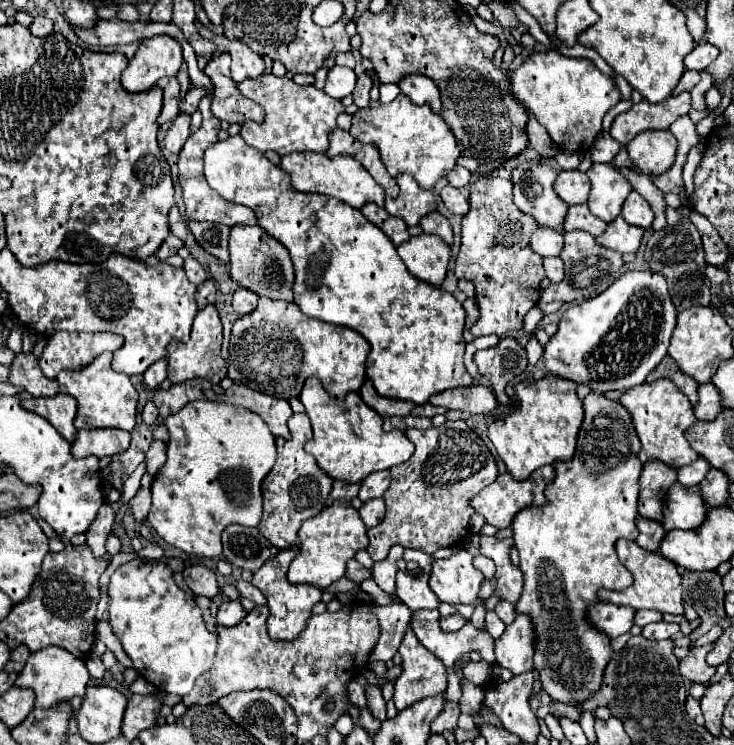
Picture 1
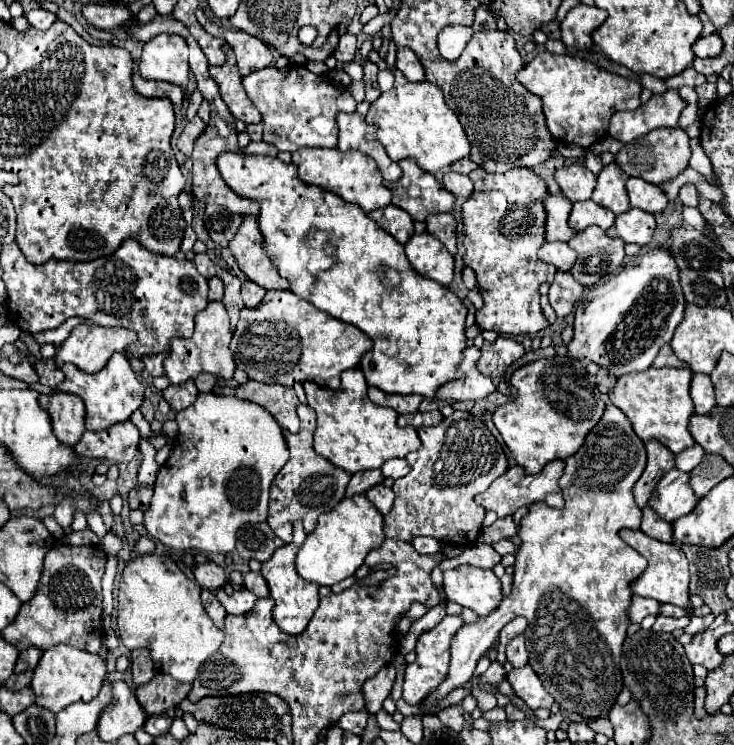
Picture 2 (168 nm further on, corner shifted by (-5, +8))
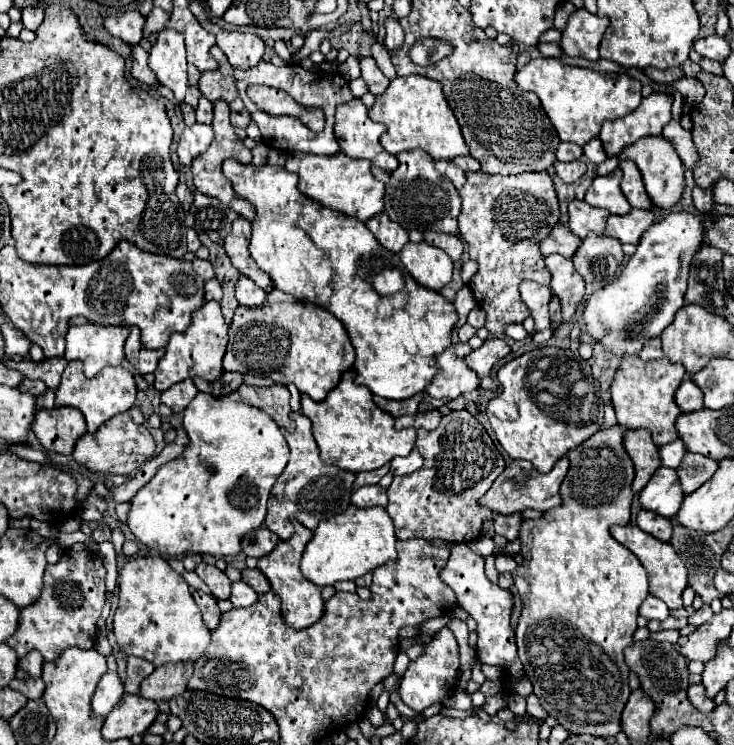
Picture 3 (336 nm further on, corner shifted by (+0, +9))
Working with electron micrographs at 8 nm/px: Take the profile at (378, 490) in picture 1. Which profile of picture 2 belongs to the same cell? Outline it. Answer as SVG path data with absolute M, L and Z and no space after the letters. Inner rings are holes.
M389 459L383 463L381 467L381 473L385 479L399 479L399 477L405 477L409 473L409 463L405 459Z

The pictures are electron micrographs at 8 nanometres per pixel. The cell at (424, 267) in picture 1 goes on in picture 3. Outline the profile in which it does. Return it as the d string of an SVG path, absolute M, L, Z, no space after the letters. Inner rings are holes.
M408 242L400 252L400 260L420 286L434 292L440 292L452 280L452 260L426 242Z

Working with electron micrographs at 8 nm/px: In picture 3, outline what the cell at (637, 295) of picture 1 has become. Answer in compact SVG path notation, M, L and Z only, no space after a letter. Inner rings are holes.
M674 210L654 222L630 258L622 274L594 292L584 308L584 326L594 340L602 342L616 356L638 354L642 344L656 338L674 320L674 314L684 306L690 262L704 242L704 224L700 216Z

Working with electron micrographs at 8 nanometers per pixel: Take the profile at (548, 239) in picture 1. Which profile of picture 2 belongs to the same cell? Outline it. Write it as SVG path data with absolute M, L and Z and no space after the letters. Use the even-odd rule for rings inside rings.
M545 241L539 249L539 259L555 265L557 269L569 271L575 263L575 251L565 241Z

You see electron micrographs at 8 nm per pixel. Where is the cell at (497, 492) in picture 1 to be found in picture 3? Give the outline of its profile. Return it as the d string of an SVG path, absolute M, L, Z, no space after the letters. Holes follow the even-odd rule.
M564 456L562 460L558 460L558 464L552 468L552 472L548 474L542 474L538 472L530 462L524 462L524 460L514 460L510 466L506 466L506 470L494 480L492 488L482 496L480 504L498 512L498 514L514 514L514 512L522 512L526 508L534 508L534 510L550 510L550 508L556 508L562 504L562 498L560 498L560 484L568 472L568 458Z

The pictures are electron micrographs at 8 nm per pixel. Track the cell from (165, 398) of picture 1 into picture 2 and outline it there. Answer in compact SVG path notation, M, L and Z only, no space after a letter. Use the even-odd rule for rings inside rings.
M189 379L189 381L181 383L181 385L169 385L169 387L163 391L163 399L165 399L165 401L169 403L169 407L177 413L177 411L189 407L189 405L195 401L197 393L199 393L199 391L197 391L195 383Z

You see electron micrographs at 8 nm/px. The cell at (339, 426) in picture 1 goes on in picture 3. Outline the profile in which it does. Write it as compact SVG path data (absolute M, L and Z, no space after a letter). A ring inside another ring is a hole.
M352 370L346 372L346 376L342 376L340 384L330 392L326 400L314 402L308 396L302 396L302 414L312 422L312 434L318 442L320 458L326 464L356 474L362 470L376 470L396 456L408 456L414 448L416 430L396 430L394 416L380 410L366 388L354 384Z

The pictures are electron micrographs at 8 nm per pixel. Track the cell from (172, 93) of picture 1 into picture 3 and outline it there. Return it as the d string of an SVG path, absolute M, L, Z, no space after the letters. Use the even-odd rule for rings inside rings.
M132 46L132 76L146 86L158 84L148 68L148 52L142 46Z

